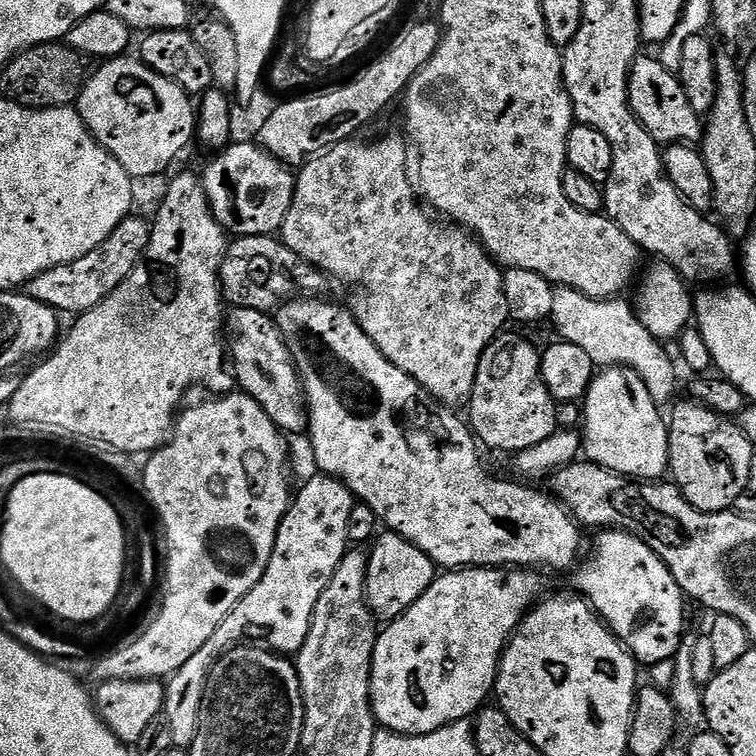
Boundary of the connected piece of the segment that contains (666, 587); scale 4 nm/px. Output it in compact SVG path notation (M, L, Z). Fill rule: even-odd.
M604 530L597 536L600 537L596 540L596 553L588 561L585 559L575 573L576 584L580 587L579 595L591 604L597 616L641 665L651 666L673 659L682 643L680 635L684 632L684 604L686 605L685 594L678 582L674 582L674 574L670 574L667 566L657 556L649 554L647 546L629 532Z

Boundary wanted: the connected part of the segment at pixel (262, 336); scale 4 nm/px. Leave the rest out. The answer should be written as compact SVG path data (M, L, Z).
M232 308L226 316L226 332L232 335L230 344L230 364L234 369L237 385L274 422L274 426L285 434L303 433L308 426L308 410L304 403L304 387L296 372L296 364L284 345L284 337L276 327L273 317L267 312L253 308Z

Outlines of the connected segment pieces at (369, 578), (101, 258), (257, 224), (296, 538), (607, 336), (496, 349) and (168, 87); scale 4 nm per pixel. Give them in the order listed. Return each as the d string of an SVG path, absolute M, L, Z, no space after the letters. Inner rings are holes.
M385 531L375 537L368 552L368 569L366 570L366 590L364 597L368 600L368 609L380 622L397 620L430 586L436 581L438 569L436 564L397 532ZM384 535L384 536L383 536ZM376 544L376 545L375 545ZM373 547L373 548L372 548Z
M130 214L114 229L110 238L94 246L90 254L82 254L82 258L74 262L54 266L38 274L33 280L29 280L26 285L26 294L46 306L55 308L60 314L88 312L94 306L98 306L98 302L102 302L111 292L118 290L118 286L128 277L130 270L138 266L151 233L147 219Z
M229 143L202 171L204 194L214 218L225 233L238 236L276 236L290 210L296 189L293 169L265 152L259 143Z
M323 474L315 475L301 486L297 496L295 493L291 497L266 574L262 574L258 586L254 586L254 590L250 590L250 594L246 594L246 598L222 618L222 626L214 630L210 642L206 642L206 646L202 646L202 650L198 650L198 654L194 654L194 658L190 658L190 662L167 681L162 716L170 730L173 749L186 750L192 745L198 730L204 681L225 652L245 642L259 642L277 654L295 654L306 642L314 606L334 576L334 570L338 570L342 558L350 551L346 521L354 503L351 490L342 481Z
M557 287L554 291L554 310L550 317L560 331L561 341L582 346L590 354L593 365L619 366L629 373L636 372L643 391L650 394L653 405L673 403L676 392L676 368L670 357L664 353L665 345L642 326L633 305L624 298L591 300L572 288Z
M501 335L493 340L480 359L476 384L467 401L470 427L479 443L500 452L515 454L538 446L556 431L557 401L552 399L540 377L541 353L528 340Z
M125 54L115 60L105 60L96 73L84 81L84 89L74 107L80 113L88 132L114 159L125 168L131 177L158 175L167 173L173 167L178 152L193 143L196 130L197 109L194 100L180 84L147 68L144 61Z

